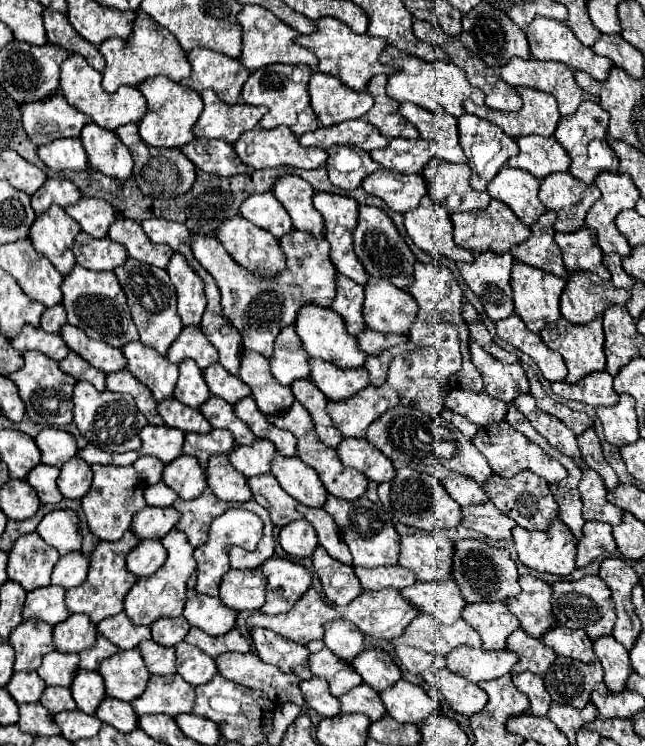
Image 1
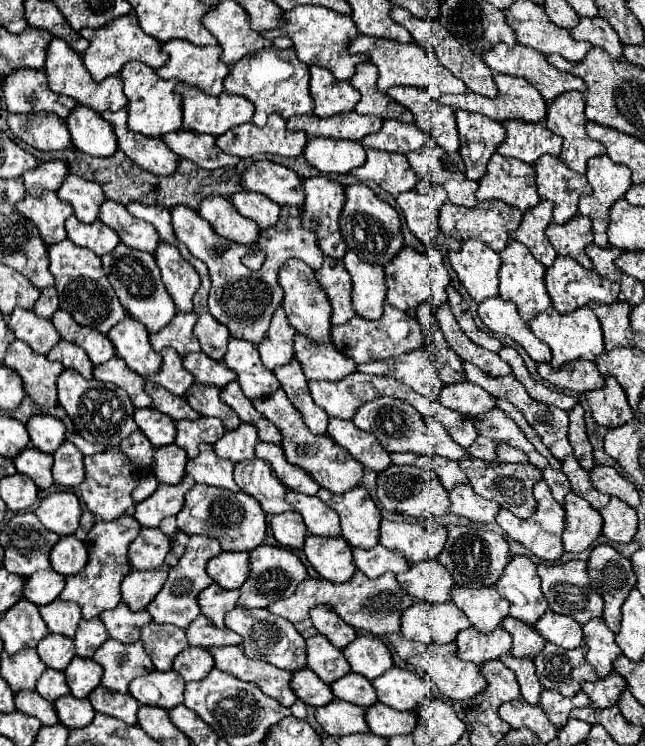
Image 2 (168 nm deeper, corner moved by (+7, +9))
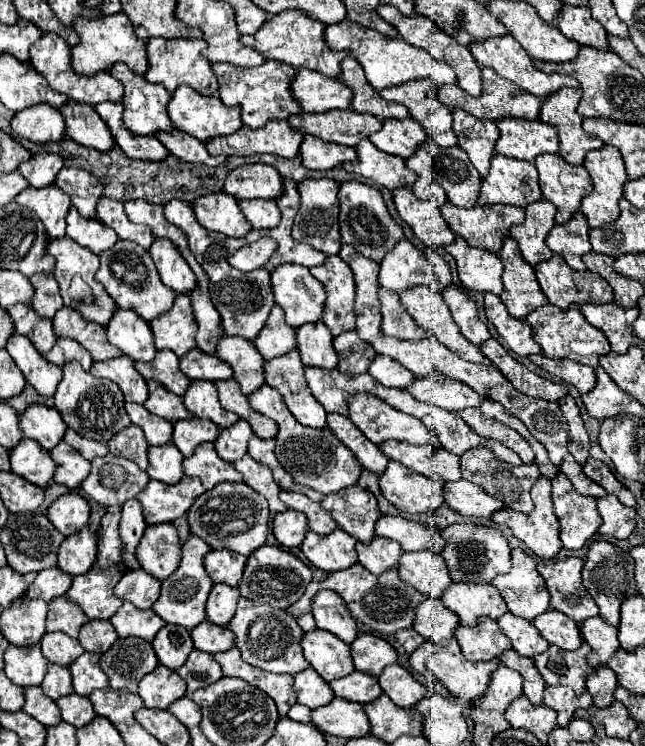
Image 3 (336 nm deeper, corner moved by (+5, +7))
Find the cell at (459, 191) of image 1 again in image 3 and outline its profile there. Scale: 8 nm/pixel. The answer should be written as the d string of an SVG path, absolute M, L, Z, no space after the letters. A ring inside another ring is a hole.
M426 136L426 140L422 142L422 146L416 148L414 156L406 160L406 166L410 170L414 170L418 176L422 176L422 170L430 170L430 180L438 182L444 192L448 202L452 202L458 208L470 208L476 204L476 198L480 194L480 174L478 170L474 170L472 162L468 160L468 154L460 148L460 146L452 146L452 148L440 148L430 136Z

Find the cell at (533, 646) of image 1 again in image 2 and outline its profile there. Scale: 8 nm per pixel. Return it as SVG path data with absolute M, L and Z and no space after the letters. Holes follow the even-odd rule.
M506 616L504 622L502 622L502 628L506 632L510 632L512 636L512 656L516 658L530 658L534 660L538 656L538 652L542 652L546 640L532 628L532 626L526 626L524 622L512 618L512 616Z

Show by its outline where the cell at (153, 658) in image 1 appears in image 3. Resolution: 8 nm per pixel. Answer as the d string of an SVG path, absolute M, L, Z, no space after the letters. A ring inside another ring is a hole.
M166 624L156 634L152 646L156 650L160 664L170 670L178 670L186 662L190 652L194 650L190 632L182 626L176 626L176 624Z

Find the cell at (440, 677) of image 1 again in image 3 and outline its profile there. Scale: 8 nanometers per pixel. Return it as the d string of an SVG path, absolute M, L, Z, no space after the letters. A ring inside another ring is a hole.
M452 638L450 644L446 646L438 646L430 640L426 640L420 648L416 648L412 654L410 654L410 666L416 670L416 672L424 672L424 670L430 670L444 686L446 690L456 696L456 698L462 698L462 700L476 700L478 696L482 696L488 688L488 682L490 682L490 676L492 672L500 666L500 660L494 658L494 660L488 660L488 662L470 662L462 656L460 652L460 646L458 642Z

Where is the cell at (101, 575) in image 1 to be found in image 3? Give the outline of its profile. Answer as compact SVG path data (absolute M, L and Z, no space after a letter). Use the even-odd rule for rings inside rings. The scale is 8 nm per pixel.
M120 512L104 514L102 524L100 524L98 558L86 574L74 578L70 590L66 592L66 596L72 598L74 602L78 602L78 606L84 610L84 614L90 620L108 620L122 606L122 600L114 596L114 586L118 584L122 574L128 572L128 568L122 562L122 540L120 540L120 534L118 534L118 522L120 522Z

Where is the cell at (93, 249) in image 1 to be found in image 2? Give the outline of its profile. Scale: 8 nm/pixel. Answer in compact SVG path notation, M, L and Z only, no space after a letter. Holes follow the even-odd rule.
M70 216L66 220L66 232L68 232L68 238L76 246L84 246L84 248L92 250L96 256L104 256L104 254L112 252L120 242L116 232L112 228L108 228L106 224L102 224L100 220L92 222L92 224L84 224L84 222L76 220L74 216Z

